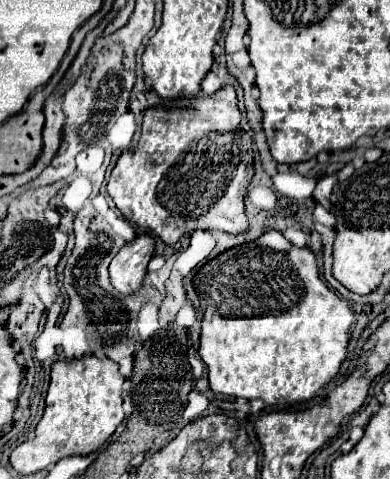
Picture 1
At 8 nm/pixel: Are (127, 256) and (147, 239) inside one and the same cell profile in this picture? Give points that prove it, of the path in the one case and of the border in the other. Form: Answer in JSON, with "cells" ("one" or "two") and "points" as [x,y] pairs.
{"cells":"one","points":[[136,248]]}

